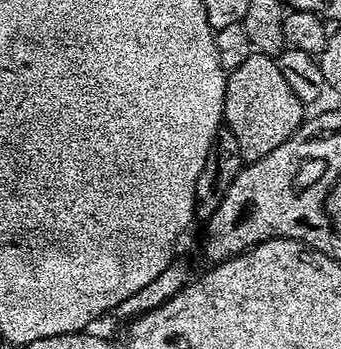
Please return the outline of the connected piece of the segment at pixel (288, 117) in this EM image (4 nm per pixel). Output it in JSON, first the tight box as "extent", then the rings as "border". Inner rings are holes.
{"extent":[222,51,302,161],"border":[[[253,51],[249,58],[240,62],[240,66],[227,75],[222,118],[225,127],[236,134],[243,161],[264,158],[272,154],[276,146],[288,142],[292,133],[302,125],[302,111],[302,100],[292,94],[292,86],[288,86],[284,74],[280,74],[280,66],[273,56]]]}

